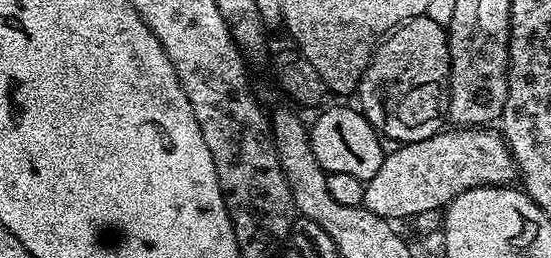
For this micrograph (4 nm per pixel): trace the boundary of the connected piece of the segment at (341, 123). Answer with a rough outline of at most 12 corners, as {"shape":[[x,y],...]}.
{"shape":[[357,107],[317,113],[311,151],[326,173],[369,181],[387,152]]}

